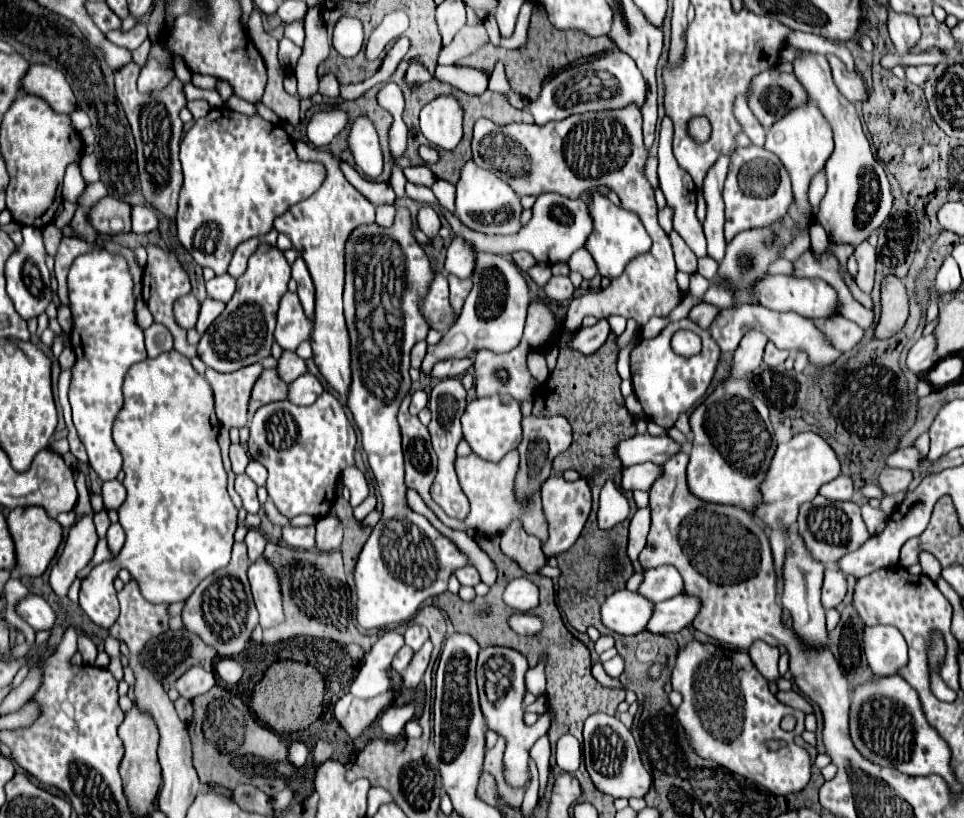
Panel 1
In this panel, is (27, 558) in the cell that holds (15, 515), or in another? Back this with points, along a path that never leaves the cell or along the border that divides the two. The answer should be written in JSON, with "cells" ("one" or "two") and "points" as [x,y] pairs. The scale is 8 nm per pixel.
{"cells":"one","points":[[26,529]]}

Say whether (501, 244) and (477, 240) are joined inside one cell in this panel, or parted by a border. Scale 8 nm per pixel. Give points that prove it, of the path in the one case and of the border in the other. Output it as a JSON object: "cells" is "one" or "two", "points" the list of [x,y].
{"cells":"one","points":[[489,243]]}

